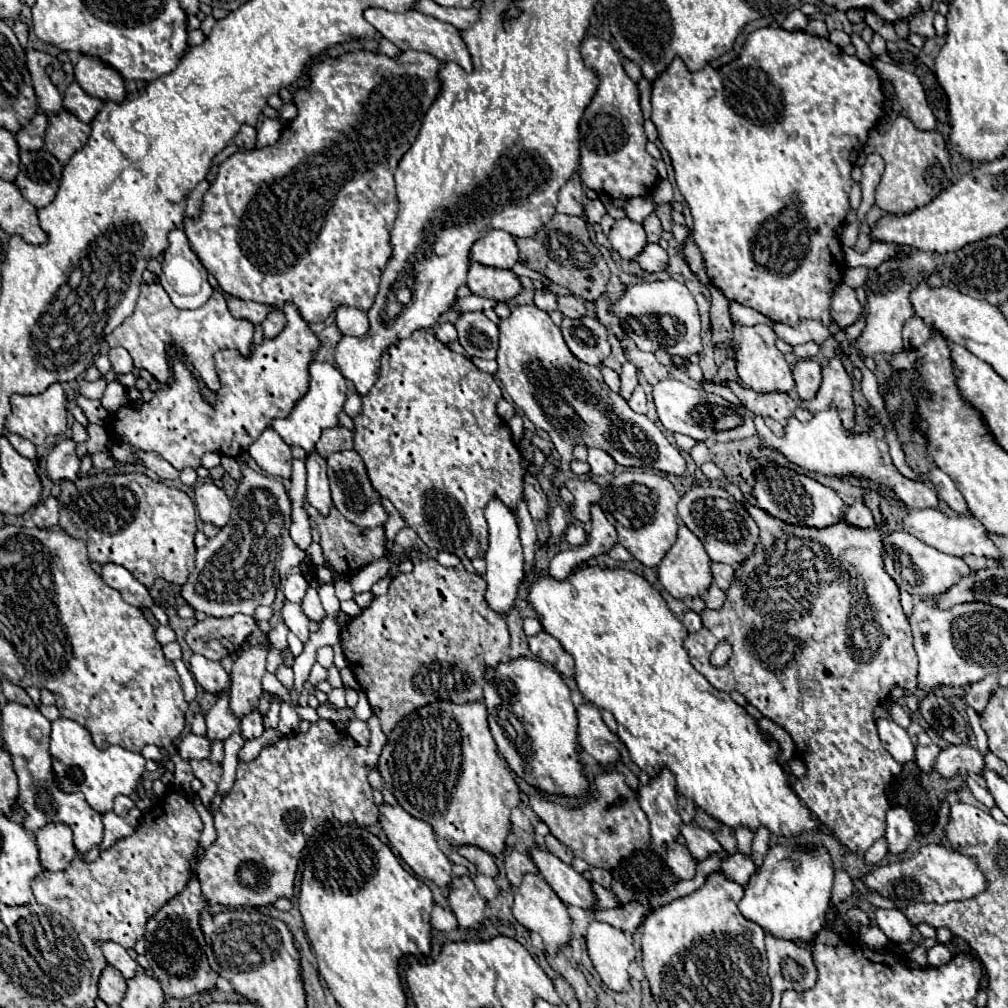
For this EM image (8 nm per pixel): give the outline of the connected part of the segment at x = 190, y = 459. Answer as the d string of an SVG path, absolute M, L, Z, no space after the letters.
M286 303L284 313L288 323L274 339L264 339L261 326L254 326L256 347L250 359L244 359L230 349L216 355L216 369L222 381L216 405L204 401L200 385L188 365L182 359L174 359L174 379L168 383L168 389L156 391L152 401L144 403L140 409L126 405L110 415L108 425L114 429L116 439L128 441L142 451L160 453L178 471L184 467L200 467L200 459L208 451L230 457L246 453L248 445L270 427L272 419L288 415L296 405L296 399L308 391L308 365L314 359L314 351L320 347L318 335L302 319L294 303Z

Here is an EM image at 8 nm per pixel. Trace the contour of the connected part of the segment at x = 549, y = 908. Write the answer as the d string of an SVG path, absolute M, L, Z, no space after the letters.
M532 873L524 875L524 881L514 895L512 913L520 925L524 925L528 931L534 931L542 937L548 955L558 953L558 949L566 947L568 941L572 939L572 919L566 911L566 905L558 899L558 895L540 875L532 875Z

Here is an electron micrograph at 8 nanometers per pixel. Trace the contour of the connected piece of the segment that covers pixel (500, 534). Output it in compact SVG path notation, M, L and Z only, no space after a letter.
M498 499L490 501L486 507L486 521L488 521L488 529L490 529L490 545L486 551L486 593L484 599L488 603L490 609L494 609L496 613L504 615L514 607L516 595L518 595L518 585L524 579L524 571L522 571L522 545L520 545L520 537L518 537L518 523L516 523L516 515L512 509L504 507Z

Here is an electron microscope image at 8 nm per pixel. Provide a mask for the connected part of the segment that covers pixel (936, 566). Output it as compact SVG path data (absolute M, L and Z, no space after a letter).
M906 531L888 533L882 543L884 543L882 559L884 559L886 573L896 581L898 589L908 591L910 595L936 597L936 595L940 595L940 591L946 591L948 587L952 587L952 583L958 583L960 577L970 575L968 565L960 557L946 555L946 553L922 543L920 539L912 537Z

